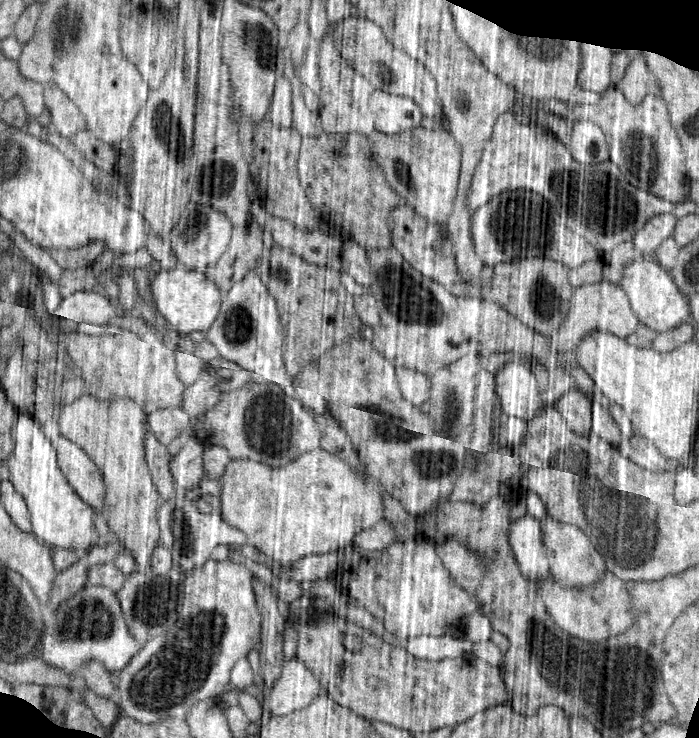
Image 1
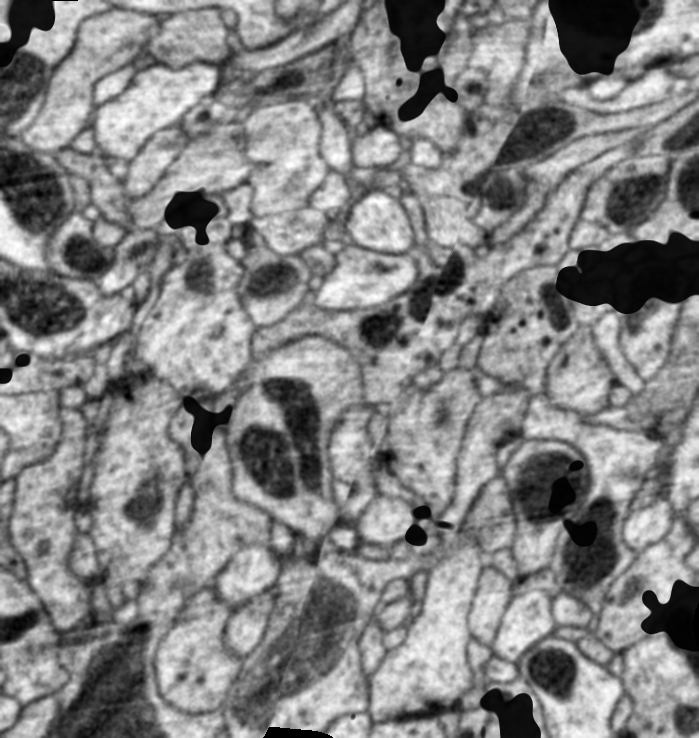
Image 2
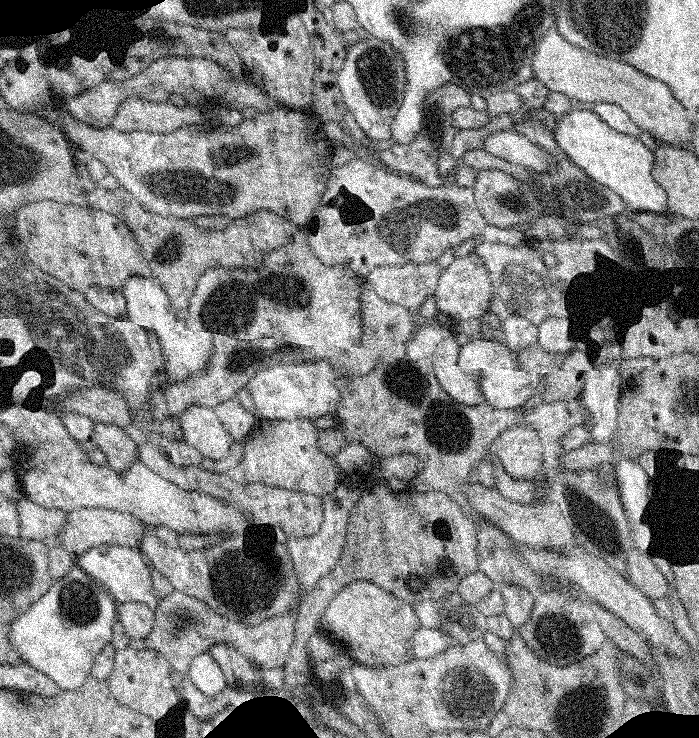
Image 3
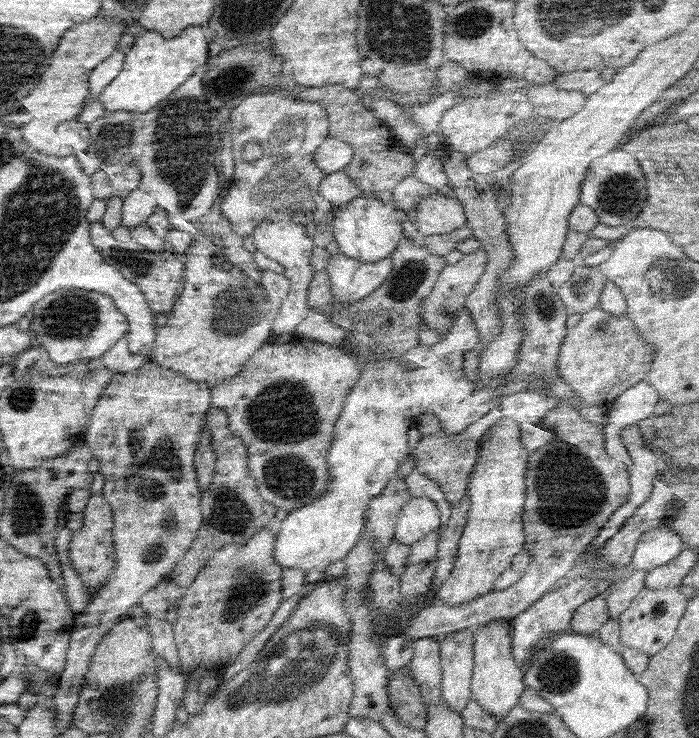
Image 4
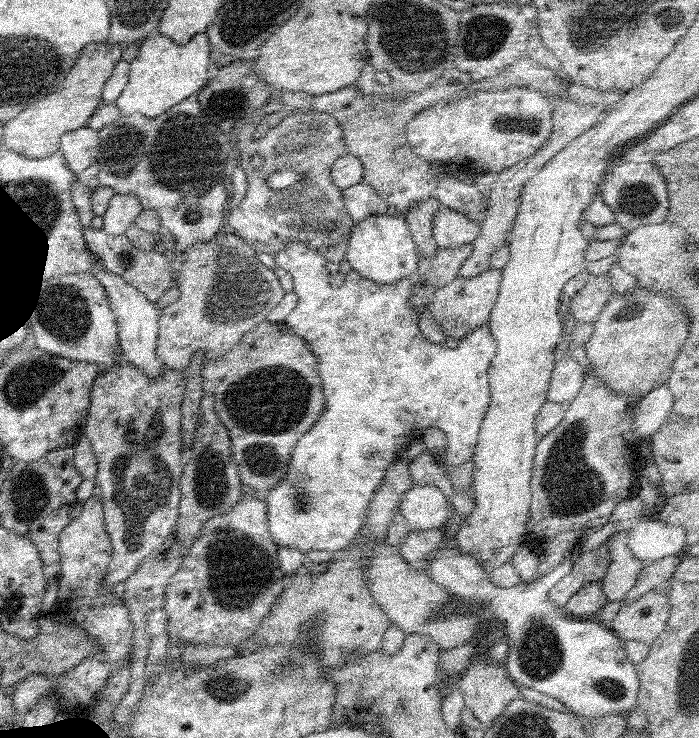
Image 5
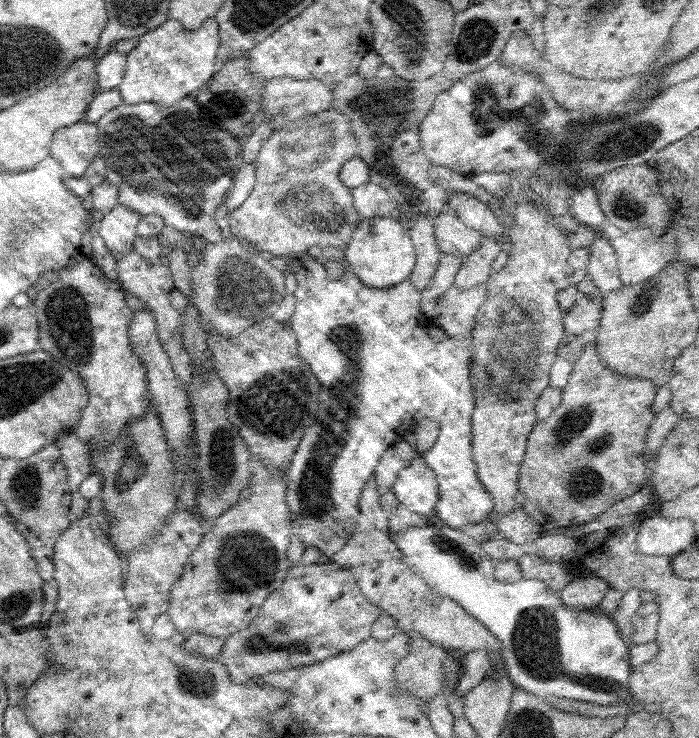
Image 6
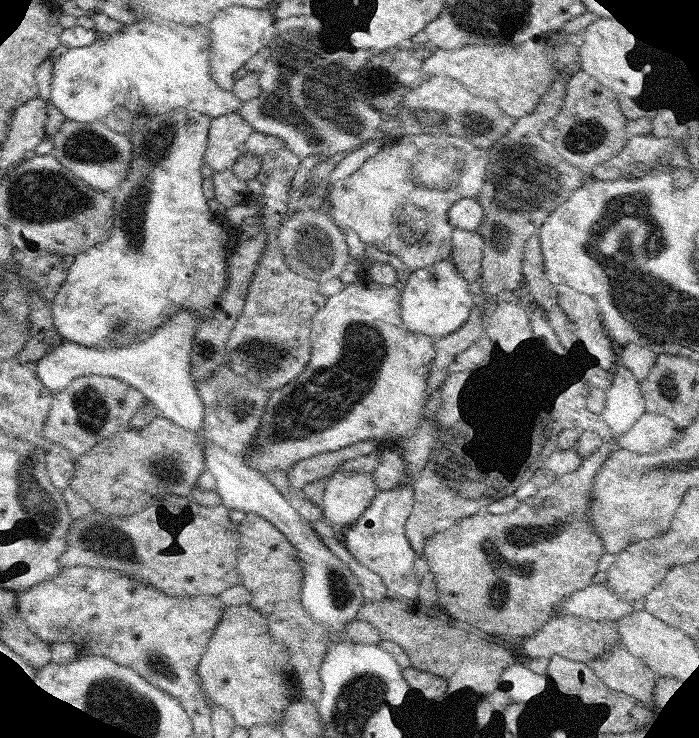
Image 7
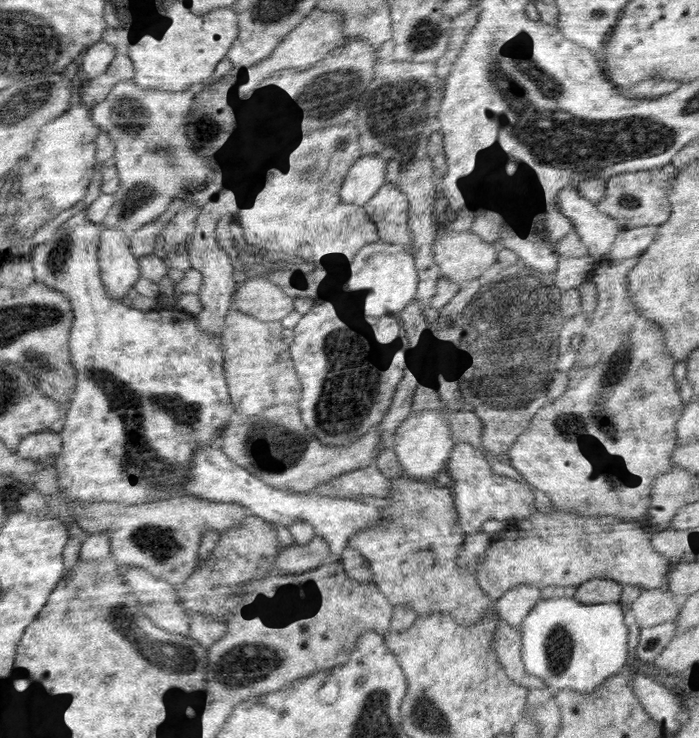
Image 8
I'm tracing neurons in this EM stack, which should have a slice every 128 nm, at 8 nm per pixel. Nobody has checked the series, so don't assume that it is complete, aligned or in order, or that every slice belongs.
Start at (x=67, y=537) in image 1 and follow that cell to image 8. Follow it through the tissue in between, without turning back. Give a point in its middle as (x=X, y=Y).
(x=183, y=49)

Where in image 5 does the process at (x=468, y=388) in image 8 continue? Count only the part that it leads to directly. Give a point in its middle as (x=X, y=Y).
(x=547, y=251)

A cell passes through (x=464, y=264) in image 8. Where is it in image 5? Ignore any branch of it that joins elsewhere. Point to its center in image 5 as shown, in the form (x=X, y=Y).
(x=451, y=229)

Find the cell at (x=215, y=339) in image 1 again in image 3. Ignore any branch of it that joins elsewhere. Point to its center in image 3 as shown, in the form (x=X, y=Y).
(x=433, y=354)

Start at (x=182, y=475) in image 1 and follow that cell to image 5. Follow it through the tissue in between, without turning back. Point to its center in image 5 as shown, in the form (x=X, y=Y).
(x=226, y=292)

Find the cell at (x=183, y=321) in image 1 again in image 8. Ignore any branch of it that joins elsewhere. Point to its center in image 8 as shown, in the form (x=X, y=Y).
(x=383, y=280)

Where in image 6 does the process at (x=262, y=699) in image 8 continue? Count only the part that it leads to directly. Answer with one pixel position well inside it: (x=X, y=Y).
(x=356, y=693)

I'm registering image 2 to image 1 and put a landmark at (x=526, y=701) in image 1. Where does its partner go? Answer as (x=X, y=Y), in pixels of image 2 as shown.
(x=68, y=643)

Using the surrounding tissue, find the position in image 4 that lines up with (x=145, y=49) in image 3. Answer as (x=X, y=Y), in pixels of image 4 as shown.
(x=30, y=540)

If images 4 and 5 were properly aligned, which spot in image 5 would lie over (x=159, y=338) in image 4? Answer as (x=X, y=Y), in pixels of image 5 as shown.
(x=147, y=328)

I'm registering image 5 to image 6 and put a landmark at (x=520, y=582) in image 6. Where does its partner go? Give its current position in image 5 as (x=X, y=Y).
(x=525, y=585)

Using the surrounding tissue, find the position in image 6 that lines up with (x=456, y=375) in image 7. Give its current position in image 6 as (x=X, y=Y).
(x=441, y=315)

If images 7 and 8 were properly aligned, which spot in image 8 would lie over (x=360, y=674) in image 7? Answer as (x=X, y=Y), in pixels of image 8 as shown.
(x=540, y=627)

